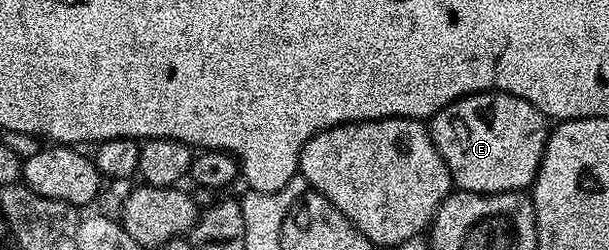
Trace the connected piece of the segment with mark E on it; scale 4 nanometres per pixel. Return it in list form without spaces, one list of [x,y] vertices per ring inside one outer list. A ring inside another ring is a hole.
[[[484,92],[467,94],[441,108],[441,112],[429,119],[429,129],[433,144],[437,152],[441,152],[441,160],[445,160],[451,173],[451,181],[458,189],[478,194],[500,194],[510,190],[523,192],[534,183],[545,152],[549,119],[533,104],[517,96]]]

